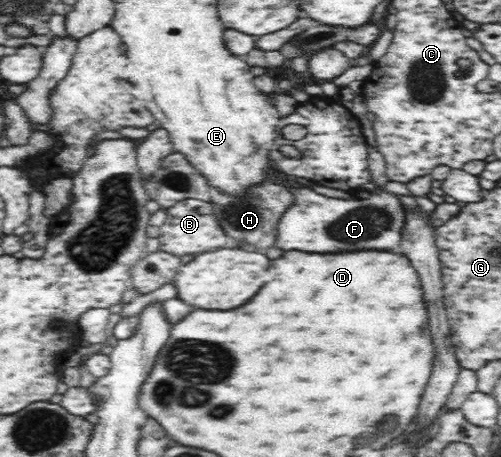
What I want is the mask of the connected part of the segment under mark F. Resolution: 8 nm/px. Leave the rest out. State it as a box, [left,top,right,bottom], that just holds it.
[275,184,406,252]

